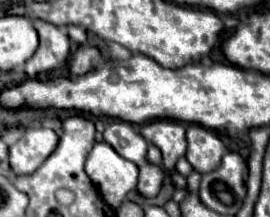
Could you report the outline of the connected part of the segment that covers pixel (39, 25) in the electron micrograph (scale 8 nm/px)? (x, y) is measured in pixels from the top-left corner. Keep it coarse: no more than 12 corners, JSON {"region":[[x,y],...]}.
{"region":[[34,19],[40,45],[26,61],[28,77],[62,67],[70,39],[60,27]]}

